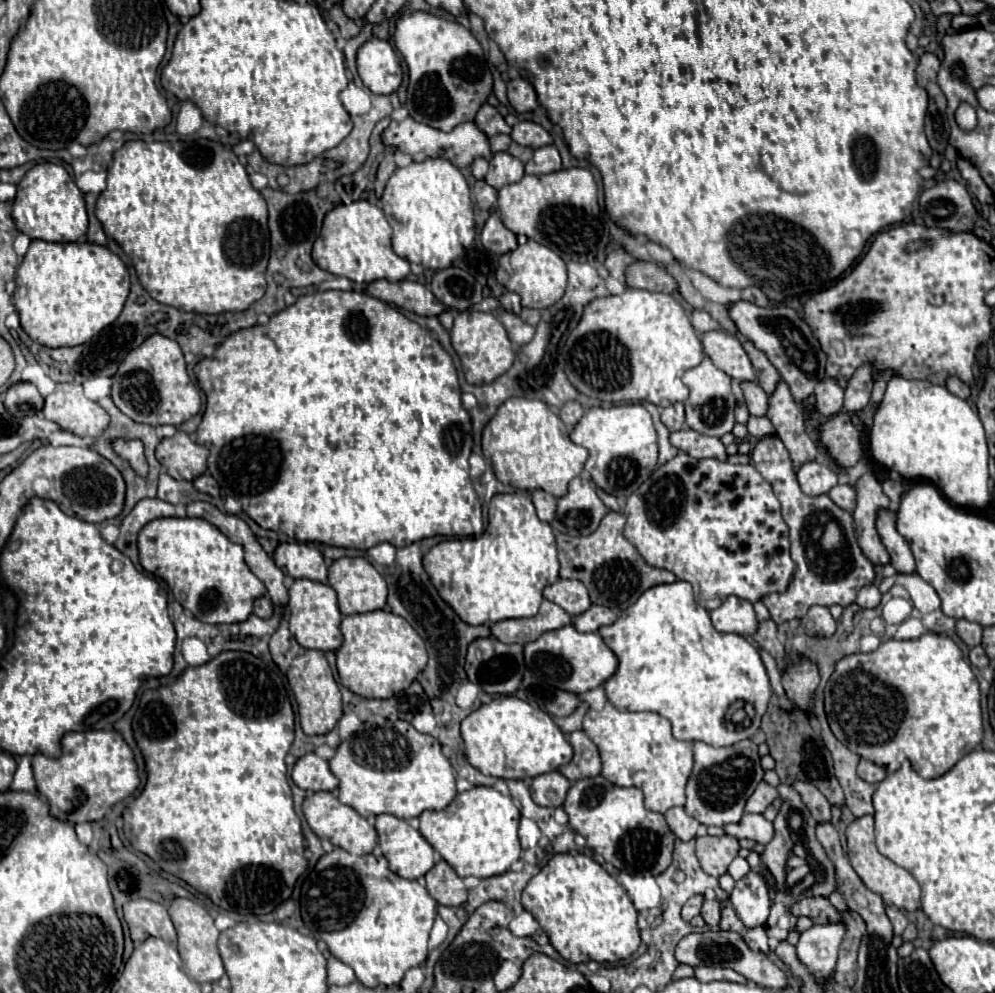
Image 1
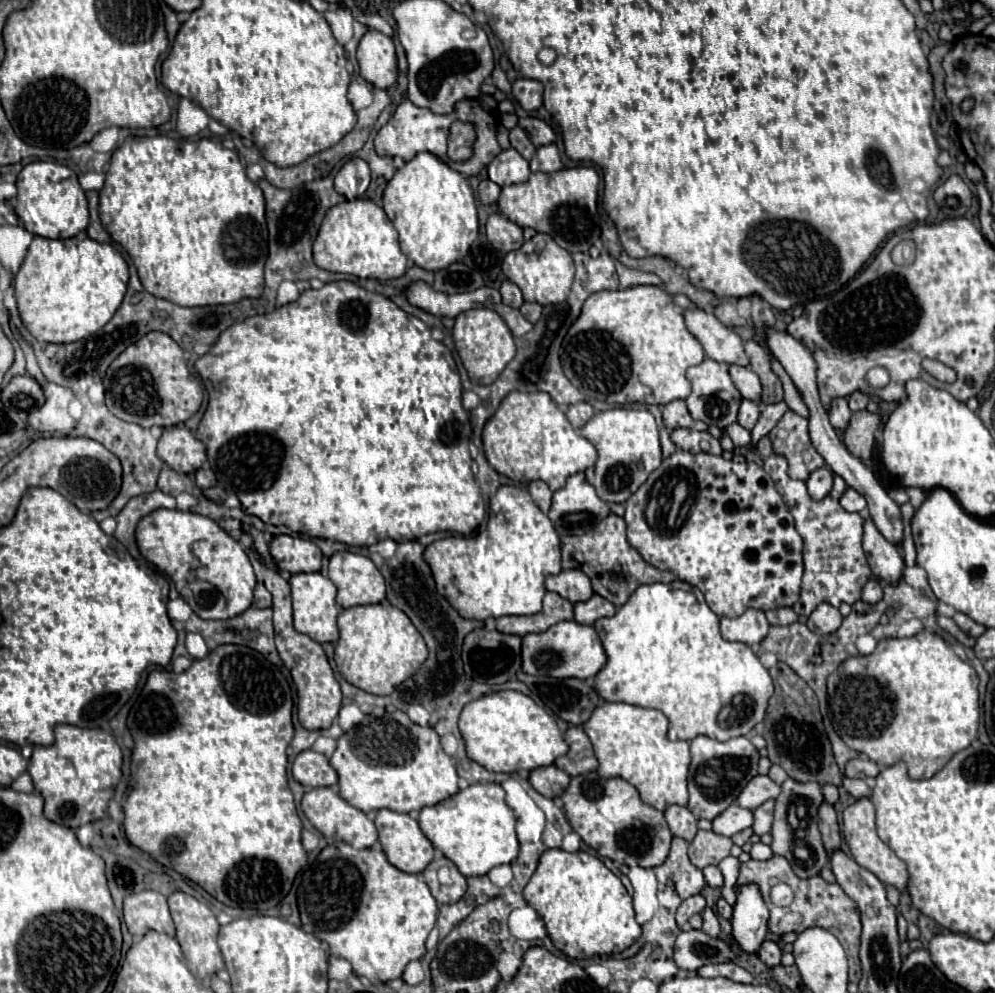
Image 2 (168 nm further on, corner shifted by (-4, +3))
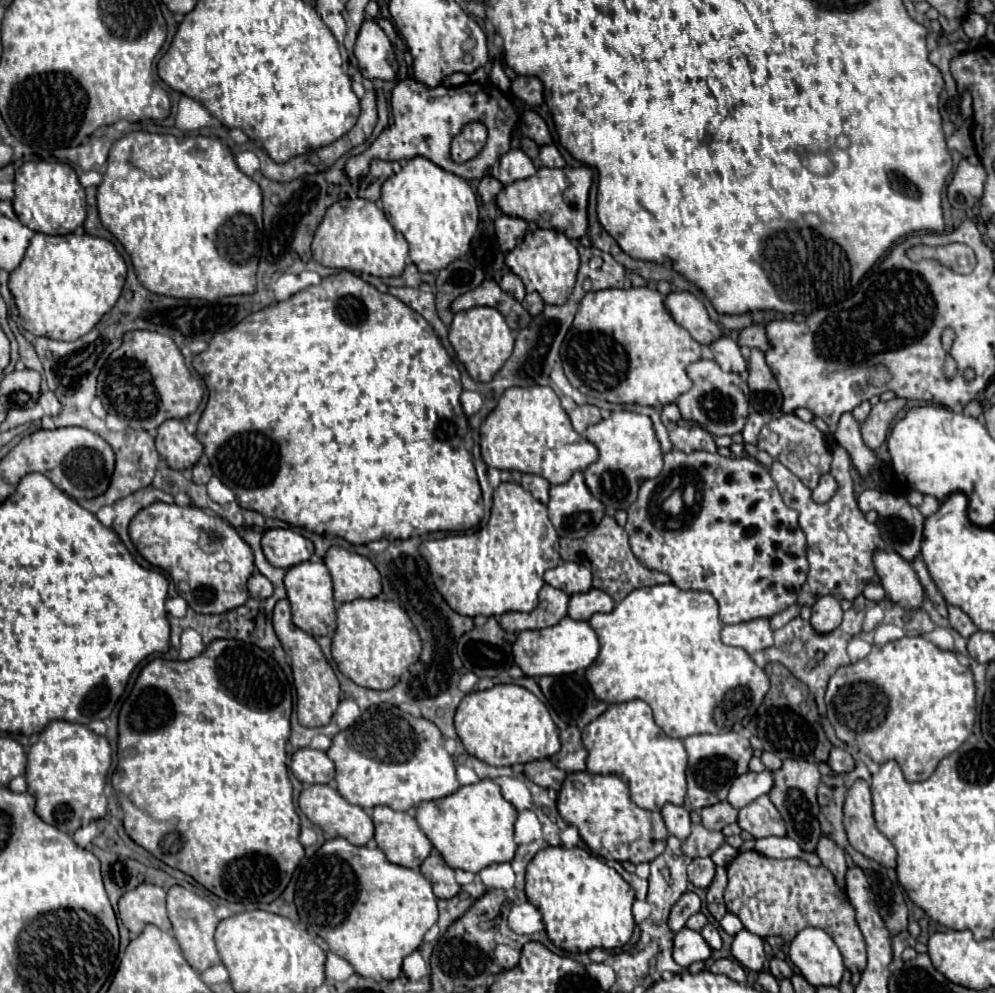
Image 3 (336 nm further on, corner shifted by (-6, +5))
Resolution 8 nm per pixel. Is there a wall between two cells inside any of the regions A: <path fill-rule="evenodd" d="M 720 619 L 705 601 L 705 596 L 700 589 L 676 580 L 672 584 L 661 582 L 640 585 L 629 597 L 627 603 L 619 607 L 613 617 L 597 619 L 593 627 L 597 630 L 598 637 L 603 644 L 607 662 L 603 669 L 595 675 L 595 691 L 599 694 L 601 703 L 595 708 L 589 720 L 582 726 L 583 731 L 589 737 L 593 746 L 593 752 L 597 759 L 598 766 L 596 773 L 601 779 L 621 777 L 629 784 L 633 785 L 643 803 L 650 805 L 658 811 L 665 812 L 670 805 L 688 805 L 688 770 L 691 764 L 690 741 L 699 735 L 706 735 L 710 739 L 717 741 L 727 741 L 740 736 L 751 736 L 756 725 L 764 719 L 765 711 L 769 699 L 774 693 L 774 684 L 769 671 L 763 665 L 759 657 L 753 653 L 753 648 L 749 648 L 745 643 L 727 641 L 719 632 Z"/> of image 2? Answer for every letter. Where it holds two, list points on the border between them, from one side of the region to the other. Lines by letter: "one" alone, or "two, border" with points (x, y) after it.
A: two, border (601, 701), (621, 701), (656, 708), (668, 721), (667, 736), (672, 740), (689, 742)

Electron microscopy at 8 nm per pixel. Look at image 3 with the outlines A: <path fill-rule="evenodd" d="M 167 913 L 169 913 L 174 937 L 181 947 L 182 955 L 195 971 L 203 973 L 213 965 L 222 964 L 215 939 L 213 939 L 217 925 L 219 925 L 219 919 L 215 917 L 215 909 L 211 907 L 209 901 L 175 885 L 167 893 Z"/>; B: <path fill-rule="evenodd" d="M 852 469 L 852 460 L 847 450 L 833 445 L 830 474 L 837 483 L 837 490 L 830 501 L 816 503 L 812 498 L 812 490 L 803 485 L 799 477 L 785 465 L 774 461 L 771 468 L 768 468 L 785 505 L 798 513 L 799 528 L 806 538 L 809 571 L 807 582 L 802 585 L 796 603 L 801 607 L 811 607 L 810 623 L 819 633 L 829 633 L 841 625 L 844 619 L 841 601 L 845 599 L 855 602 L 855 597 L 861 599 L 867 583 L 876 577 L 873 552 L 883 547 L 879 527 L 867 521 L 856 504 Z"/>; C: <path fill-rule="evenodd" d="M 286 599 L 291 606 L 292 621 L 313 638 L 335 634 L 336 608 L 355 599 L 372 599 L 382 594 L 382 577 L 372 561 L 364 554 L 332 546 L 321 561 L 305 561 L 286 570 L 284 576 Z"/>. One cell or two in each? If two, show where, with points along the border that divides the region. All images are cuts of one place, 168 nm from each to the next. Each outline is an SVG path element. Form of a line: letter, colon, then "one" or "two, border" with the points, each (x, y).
A: one
B: two, border (840, 601), (834, 596), (826, 594), (821, 596), (812, 607)
C: two, border (321, 561), (330, 574), (333, 600), (337, 606)

